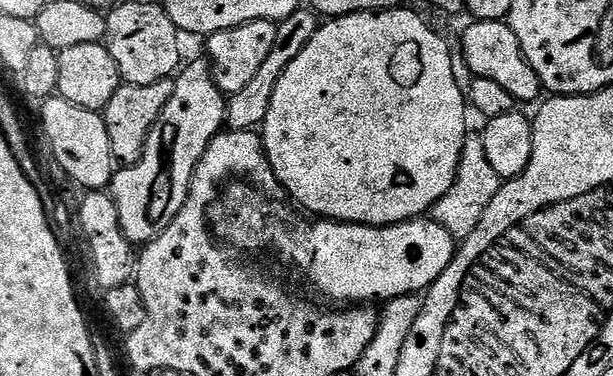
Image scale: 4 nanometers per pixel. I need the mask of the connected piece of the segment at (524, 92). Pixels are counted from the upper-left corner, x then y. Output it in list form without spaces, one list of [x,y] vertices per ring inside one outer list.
[[[474,19],[473,25],[461,36],[459,50],[463,58],[467,58],[467,66],[476,78],[491,78],[491,82],[499,82],[507,94],[511,94],[514,102],[533,100],[542,95],[543,89],[539,82],[539,74],[531,70],[531,62],[523,54],[519,46],[519,38],[509,29],[505,20]]]

